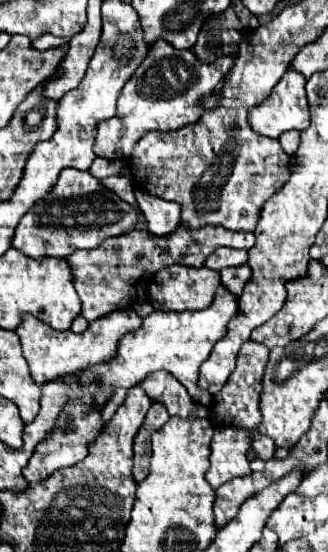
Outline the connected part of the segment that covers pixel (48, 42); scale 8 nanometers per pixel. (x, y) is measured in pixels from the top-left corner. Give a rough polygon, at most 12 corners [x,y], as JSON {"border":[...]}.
{"border":[[42,36],[40,40],[32,40],[38,50],[48,50],[54,46],[68,44],[64,38]]}

